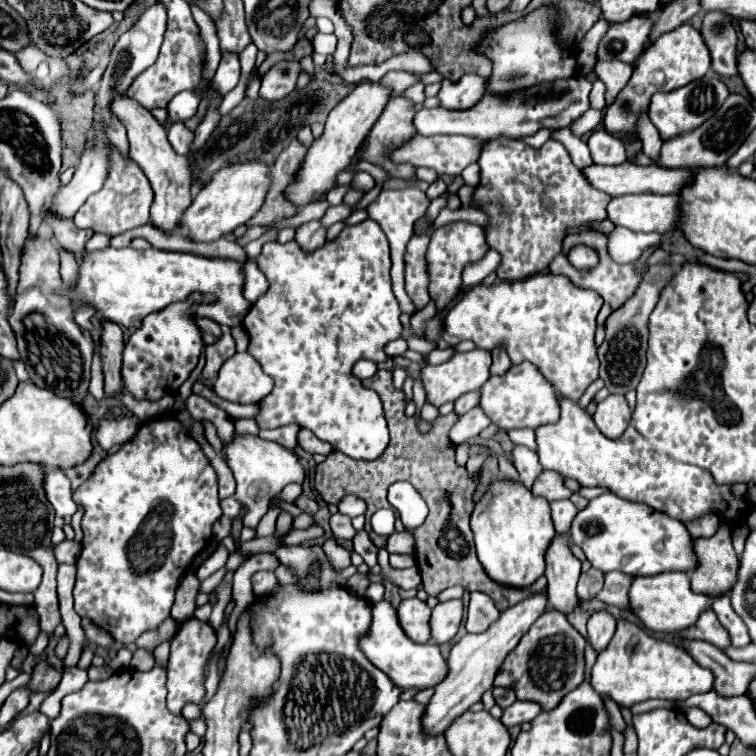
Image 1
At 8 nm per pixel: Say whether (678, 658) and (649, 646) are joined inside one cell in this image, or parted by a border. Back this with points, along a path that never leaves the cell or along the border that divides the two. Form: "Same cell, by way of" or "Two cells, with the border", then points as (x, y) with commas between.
Same cell, by way of (662, 646)

